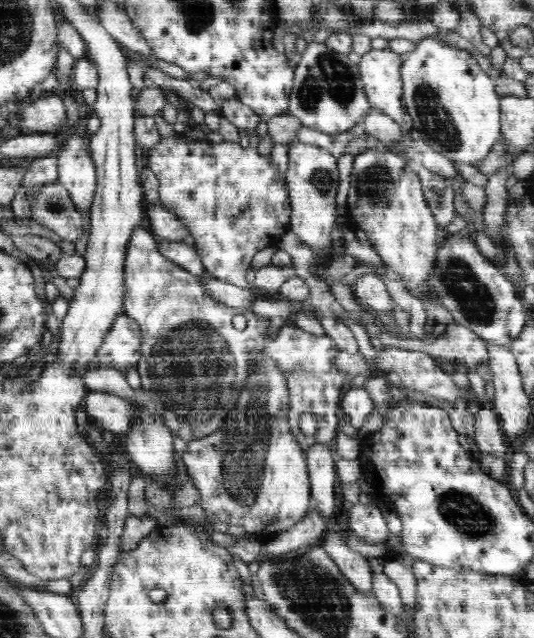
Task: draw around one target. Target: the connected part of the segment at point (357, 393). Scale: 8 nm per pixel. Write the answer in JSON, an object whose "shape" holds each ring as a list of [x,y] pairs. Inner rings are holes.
{"shape":[[[348,386],[344,390],[339,407],[346,414],[353,427],[359,430],[360,427],[365,425],[367,417],[373,412],[374,402],[367,392],[367,388]]]}

